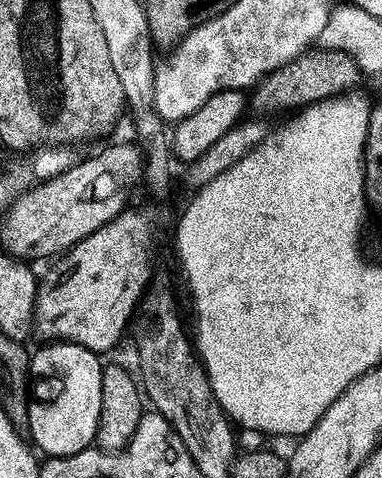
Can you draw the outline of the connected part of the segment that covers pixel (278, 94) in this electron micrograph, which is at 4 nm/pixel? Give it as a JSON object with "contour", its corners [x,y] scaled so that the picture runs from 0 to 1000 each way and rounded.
{"contour":[[[812,100],[741,142],[694,157],[657,188],[657,222],[675,241],[725,238],[733,230],[780,232],[819,222],[827,213],[856,213],[866,205],[911,199],[950,165],[940,134],[895,105]]]}

